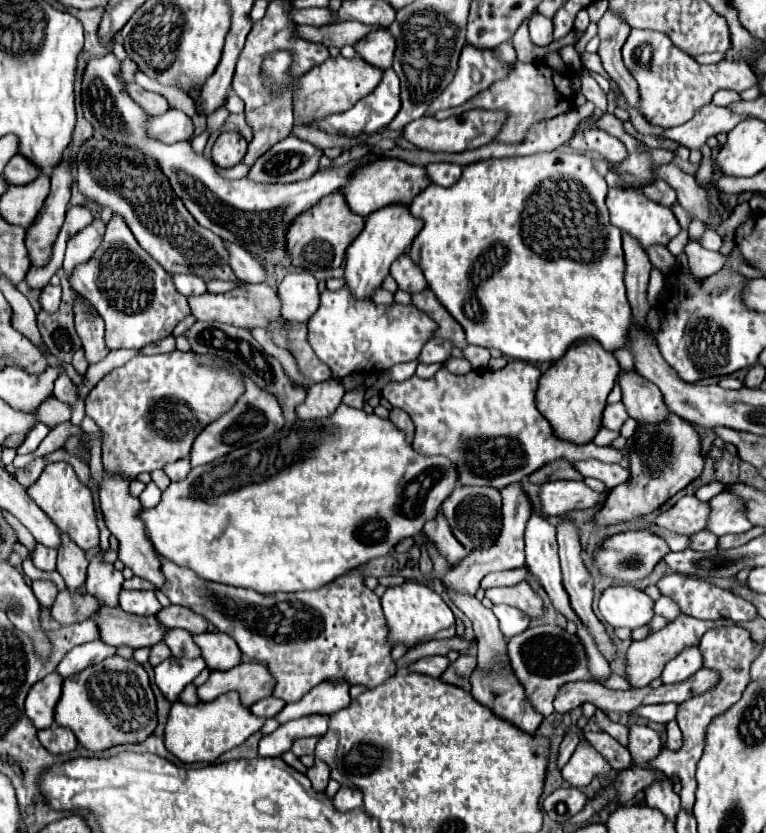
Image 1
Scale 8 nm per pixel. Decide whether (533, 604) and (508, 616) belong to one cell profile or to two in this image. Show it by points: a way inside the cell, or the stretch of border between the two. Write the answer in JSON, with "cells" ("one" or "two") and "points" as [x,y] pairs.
{"cells":"two","points":[[494,605],[505,604],[516,607],[523,611],[527,617],[530,617],[532,622]]}

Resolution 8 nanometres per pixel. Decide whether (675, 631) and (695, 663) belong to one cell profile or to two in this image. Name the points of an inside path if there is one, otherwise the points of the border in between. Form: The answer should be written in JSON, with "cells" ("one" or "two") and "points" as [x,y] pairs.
{"cells":"two","points":[[660,678],[661,673],[665,668],[665,665],[671,659],[674,659],[683,649],[685,649],[685,647],[693,647],[693,645],[698,645]]}

